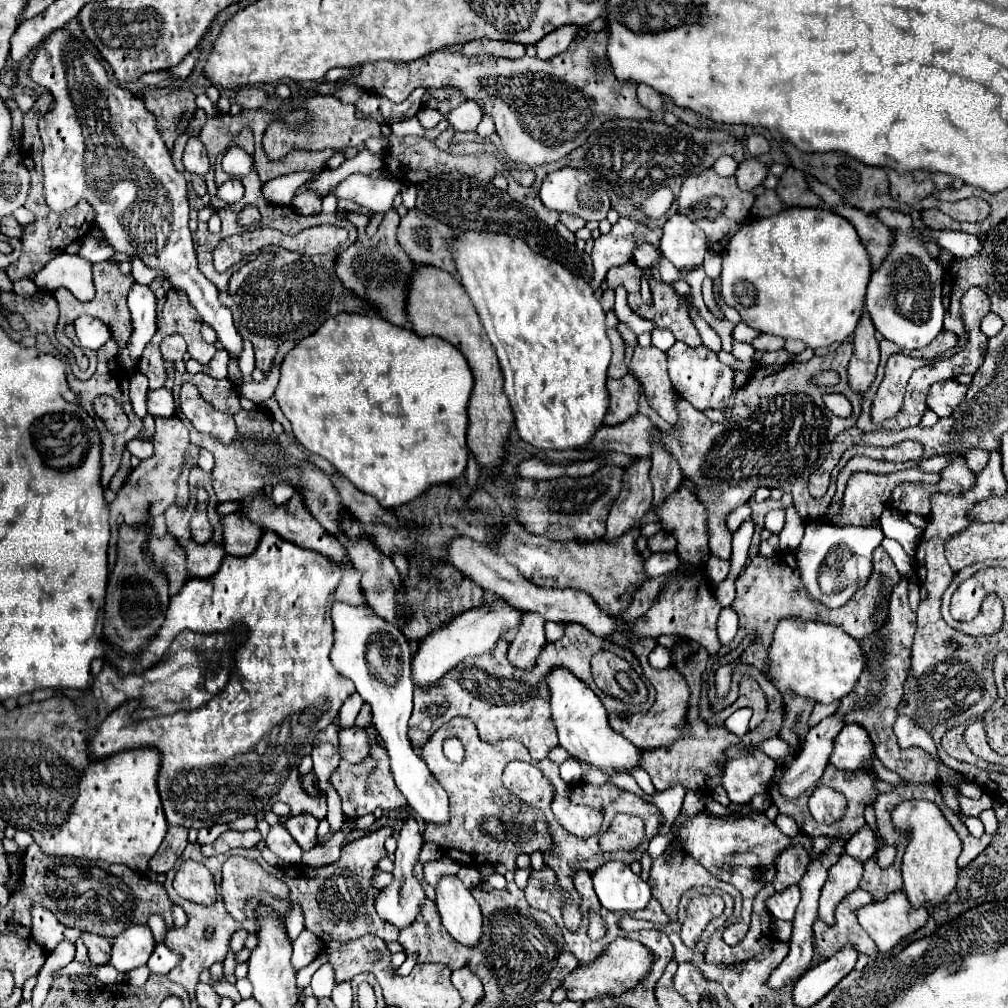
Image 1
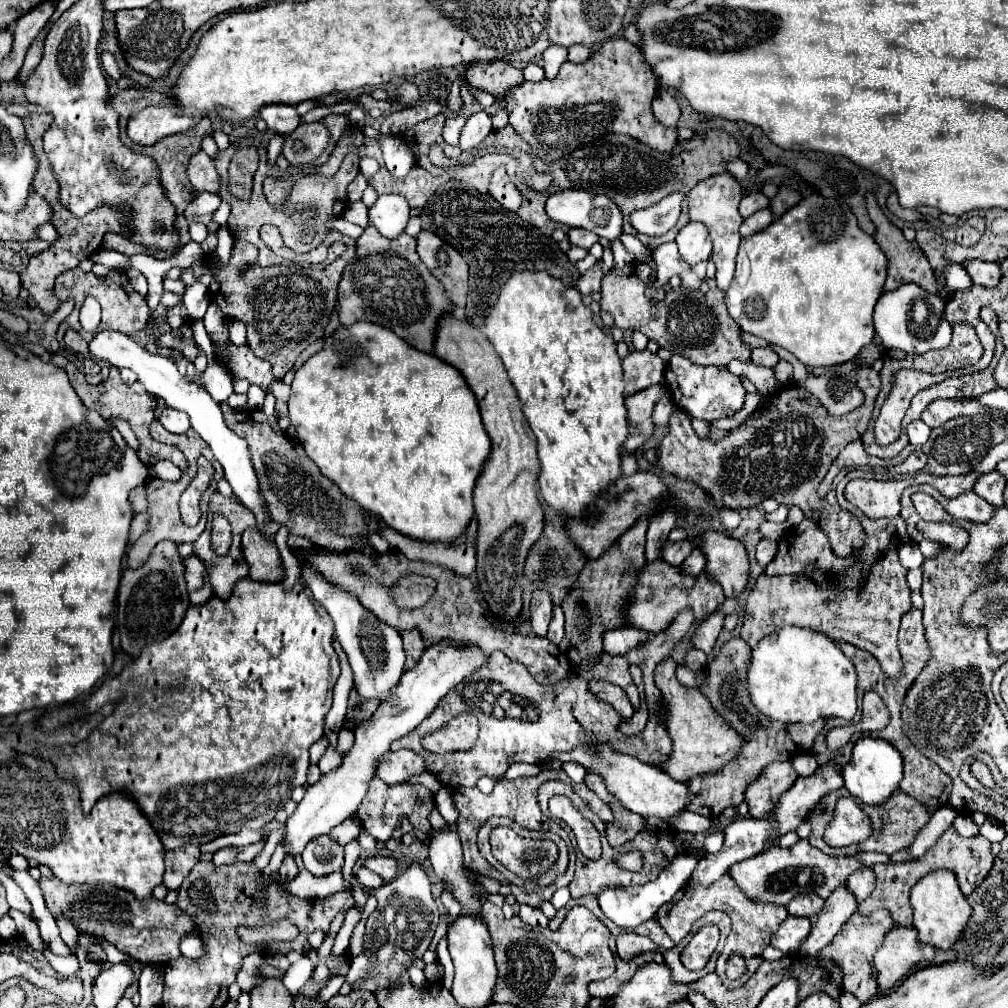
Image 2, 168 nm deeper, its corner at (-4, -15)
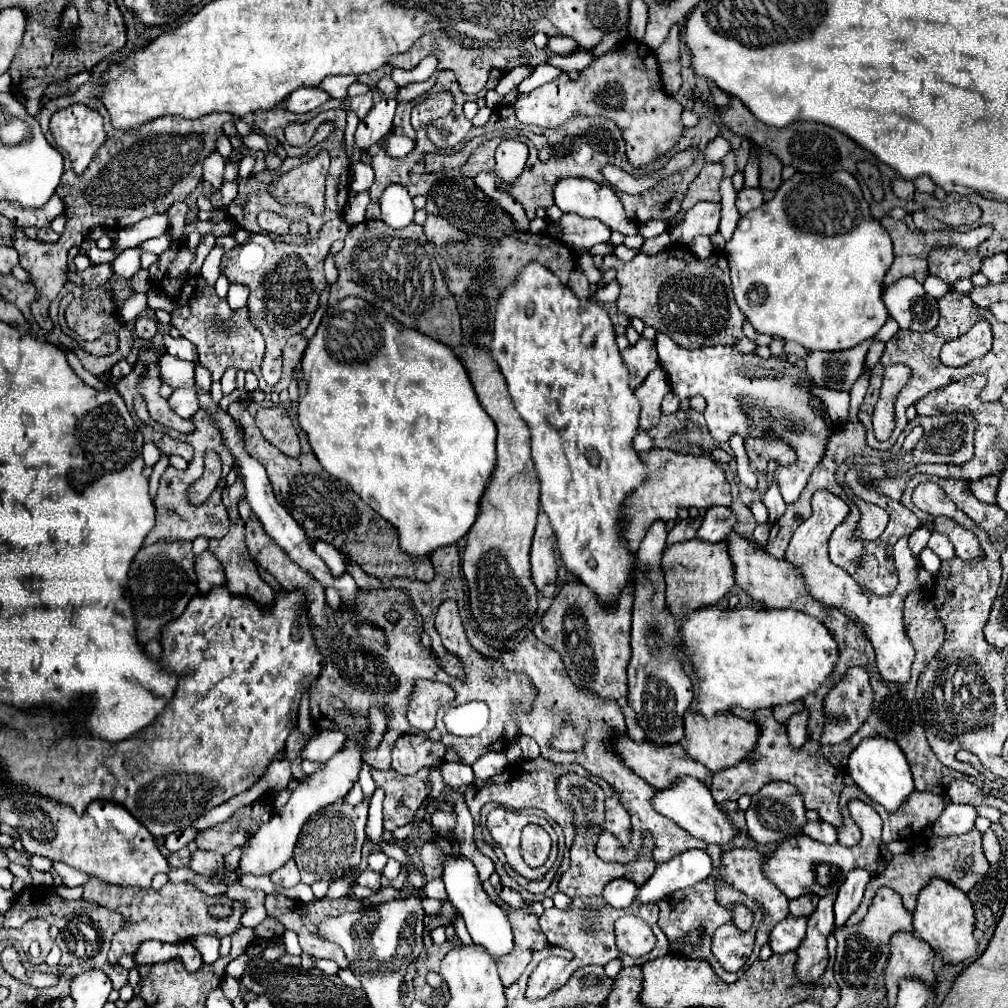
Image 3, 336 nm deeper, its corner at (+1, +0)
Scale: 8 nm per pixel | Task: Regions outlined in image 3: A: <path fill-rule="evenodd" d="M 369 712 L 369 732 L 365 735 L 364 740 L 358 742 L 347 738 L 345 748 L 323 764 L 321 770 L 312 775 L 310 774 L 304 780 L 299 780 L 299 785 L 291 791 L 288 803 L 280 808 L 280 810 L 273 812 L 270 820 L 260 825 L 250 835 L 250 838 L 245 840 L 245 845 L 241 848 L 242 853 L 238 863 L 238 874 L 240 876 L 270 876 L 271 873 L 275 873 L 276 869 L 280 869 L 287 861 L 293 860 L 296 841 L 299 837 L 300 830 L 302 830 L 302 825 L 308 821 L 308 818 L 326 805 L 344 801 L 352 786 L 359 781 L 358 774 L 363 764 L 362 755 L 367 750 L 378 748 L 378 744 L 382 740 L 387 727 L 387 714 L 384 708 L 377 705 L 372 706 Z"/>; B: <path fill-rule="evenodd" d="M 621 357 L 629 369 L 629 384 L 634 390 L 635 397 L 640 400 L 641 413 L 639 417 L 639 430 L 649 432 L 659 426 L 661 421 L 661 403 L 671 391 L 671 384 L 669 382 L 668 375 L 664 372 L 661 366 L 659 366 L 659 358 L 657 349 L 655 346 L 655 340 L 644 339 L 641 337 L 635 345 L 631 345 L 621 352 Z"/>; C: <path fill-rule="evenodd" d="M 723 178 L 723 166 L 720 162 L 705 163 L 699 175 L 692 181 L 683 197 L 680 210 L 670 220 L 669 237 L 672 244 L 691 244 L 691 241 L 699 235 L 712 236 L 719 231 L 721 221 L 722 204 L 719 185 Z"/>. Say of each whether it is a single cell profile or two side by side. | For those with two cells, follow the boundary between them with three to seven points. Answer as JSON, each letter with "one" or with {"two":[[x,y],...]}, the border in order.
{"A":"one","B":{"two":[[658,366],[645,378],[634,390]]},"C":{"two":[[719,202],[698,201],[685,213],[679,223],[672,225]]}}

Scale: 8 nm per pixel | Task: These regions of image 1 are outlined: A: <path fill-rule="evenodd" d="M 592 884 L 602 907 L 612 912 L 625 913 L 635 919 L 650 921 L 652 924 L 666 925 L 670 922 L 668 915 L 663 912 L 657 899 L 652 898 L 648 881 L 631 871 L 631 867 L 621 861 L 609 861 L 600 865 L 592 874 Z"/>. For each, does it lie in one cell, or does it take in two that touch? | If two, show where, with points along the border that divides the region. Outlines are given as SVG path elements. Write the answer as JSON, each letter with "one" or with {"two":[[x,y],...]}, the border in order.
{"A":{"two":[[652,898],[643,908],[625,913]]}}

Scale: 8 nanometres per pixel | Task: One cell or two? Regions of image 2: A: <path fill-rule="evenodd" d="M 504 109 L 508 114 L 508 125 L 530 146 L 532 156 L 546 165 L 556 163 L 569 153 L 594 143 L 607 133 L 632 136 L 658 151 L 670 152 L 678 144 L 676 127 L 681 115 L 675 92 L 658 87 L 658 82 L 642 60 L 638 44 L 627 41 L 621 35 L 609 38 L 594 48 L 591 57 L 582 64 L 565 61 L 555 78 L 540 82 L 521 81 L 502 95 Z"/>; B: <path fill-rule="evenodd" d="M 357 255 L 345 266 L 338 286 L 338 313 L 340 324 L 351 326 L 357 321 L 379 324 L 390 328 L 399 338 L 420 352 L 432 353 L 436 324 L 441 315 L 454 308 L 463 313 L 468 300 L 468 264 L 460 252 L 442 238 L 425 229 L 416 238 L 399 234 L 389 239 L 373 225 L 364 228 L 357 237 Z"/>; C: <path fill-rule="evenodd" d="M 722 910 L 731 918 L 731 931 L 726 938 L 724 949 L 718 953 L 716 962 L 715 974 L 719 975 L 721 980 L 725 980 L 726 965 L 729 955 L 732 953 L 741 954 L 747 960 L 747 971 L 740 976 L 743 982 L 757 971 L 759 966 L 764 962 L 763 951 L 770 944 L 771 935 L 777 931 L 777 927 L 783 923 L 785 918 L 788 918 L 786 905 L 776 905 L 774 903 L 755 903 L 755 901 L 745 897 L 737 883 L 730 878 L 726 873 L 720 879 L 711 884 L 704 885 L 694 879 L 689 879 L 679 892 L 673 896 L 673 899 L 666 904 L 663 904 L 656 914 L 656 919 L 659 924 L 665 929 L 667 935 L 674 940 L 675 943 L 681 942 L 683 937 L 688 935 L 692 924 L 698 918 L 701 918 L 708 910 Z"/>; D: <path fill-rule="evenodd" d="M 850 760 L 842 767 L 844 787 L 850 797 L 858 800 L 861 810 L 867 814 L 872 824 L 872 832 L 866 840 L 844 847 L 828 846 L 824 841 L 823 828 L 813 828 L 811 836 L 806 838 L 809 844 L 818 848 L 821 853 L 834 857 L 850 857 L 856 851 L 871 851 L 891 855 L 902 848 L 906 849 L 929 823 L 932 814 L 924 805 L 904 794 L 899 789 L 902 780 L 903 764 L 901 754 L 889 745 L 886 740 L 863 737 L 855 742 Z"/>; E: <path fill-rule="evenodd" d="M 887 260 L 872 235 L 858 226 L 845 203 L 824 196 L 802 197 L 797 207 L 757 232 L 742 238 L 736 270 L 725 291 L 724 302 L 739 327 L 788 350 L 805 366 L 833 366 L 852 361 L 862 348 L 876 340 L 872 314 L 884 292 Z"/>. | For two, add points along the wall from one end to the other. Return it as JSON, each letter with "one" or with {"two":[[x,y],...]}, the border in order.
{"A":{"two":[[659,88],[650,103],[651,113],[665,126],[675,128]]},"B":{"two":[[416,238],[415,250],[418,257],[428,271],[443,286],[445,295],[453,308]]},"C":"one","D":{"two":[[898,789],[894,790],[880,803],[871,805],[858,801]]},"E":"one"}

